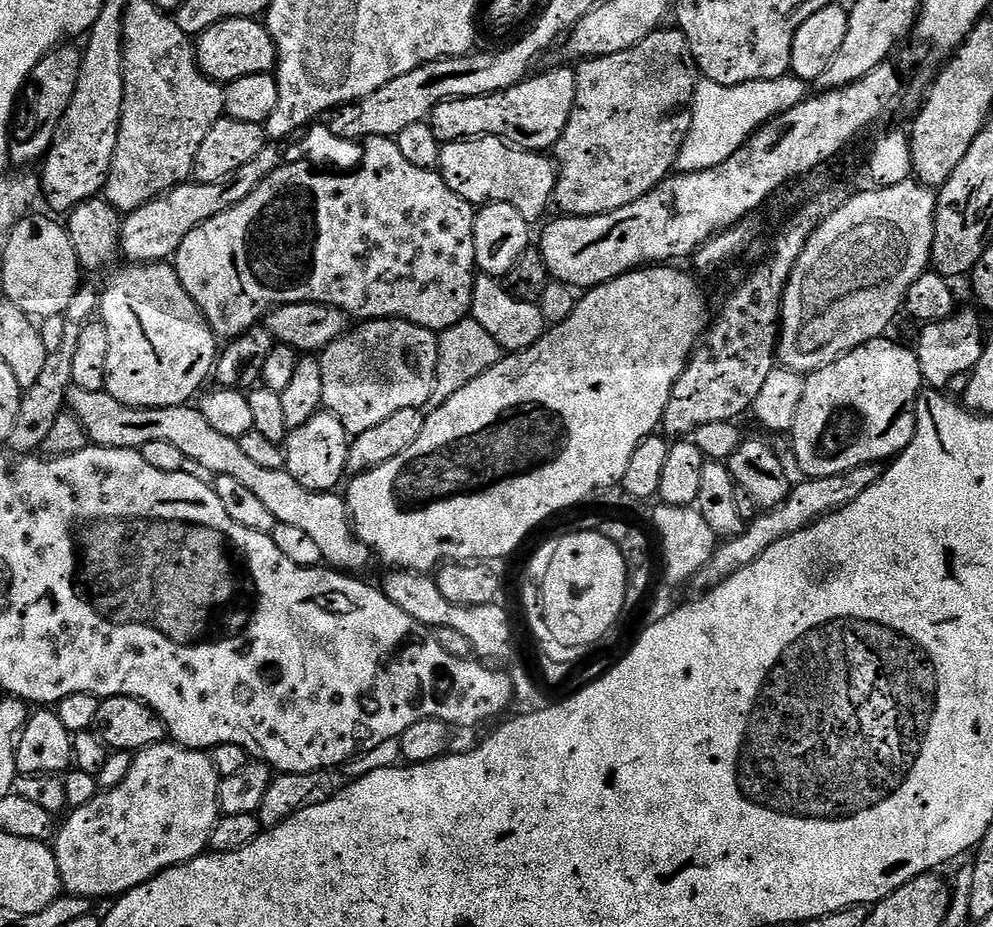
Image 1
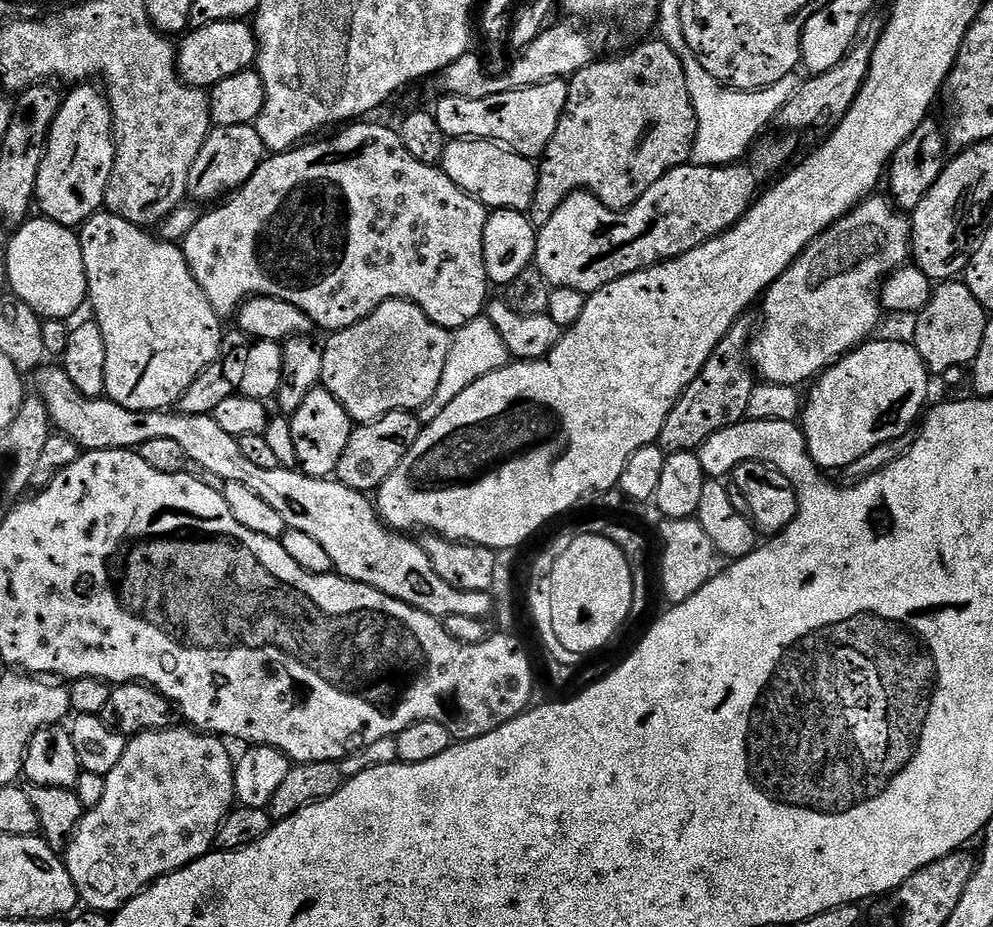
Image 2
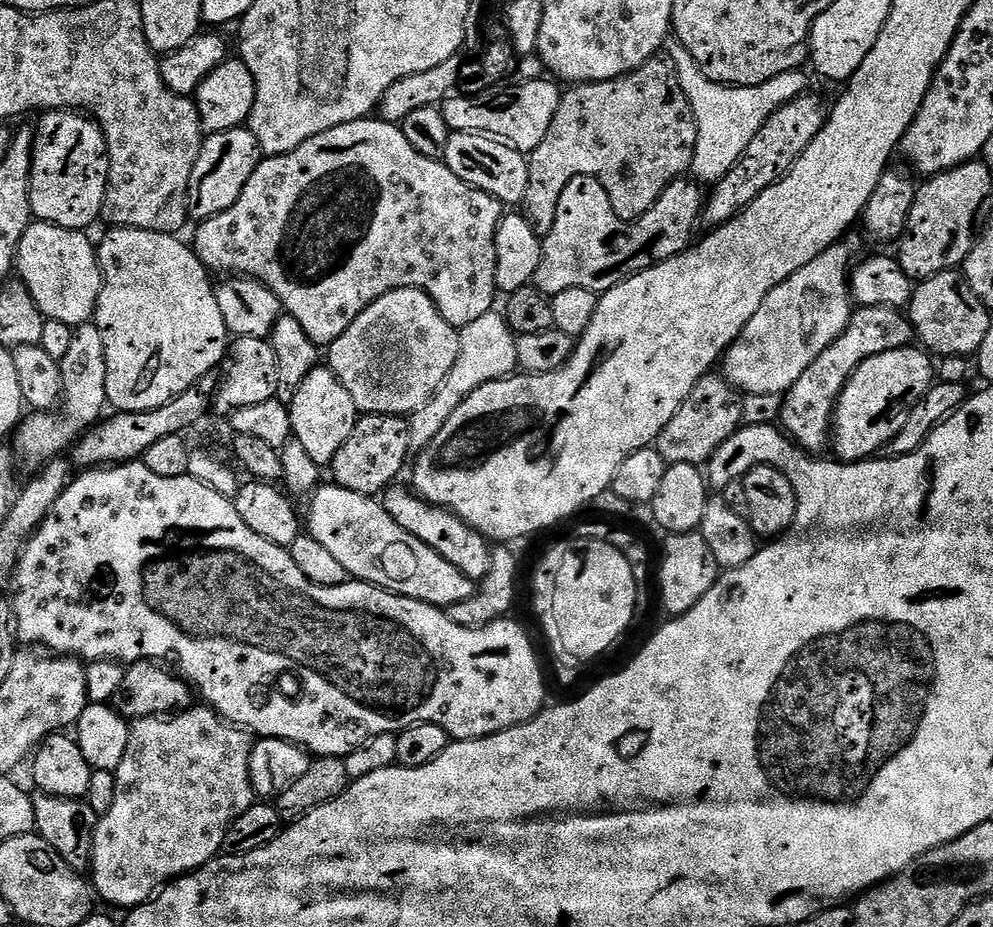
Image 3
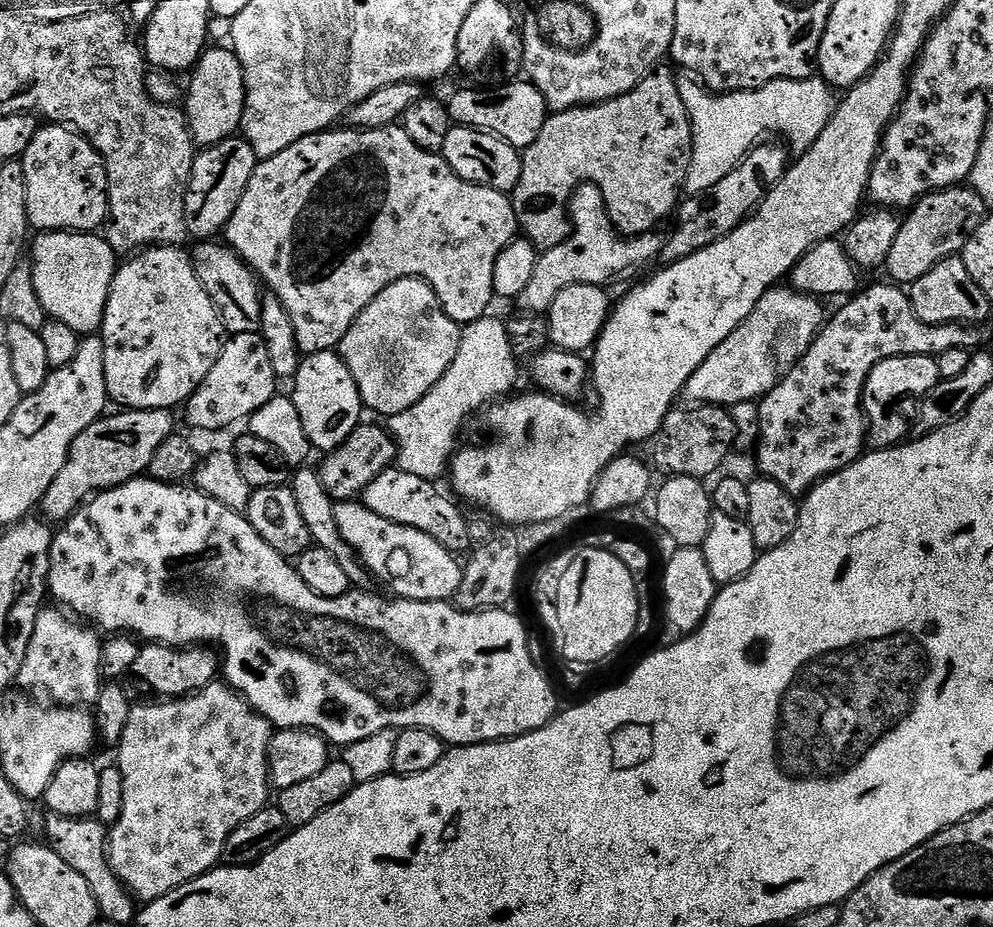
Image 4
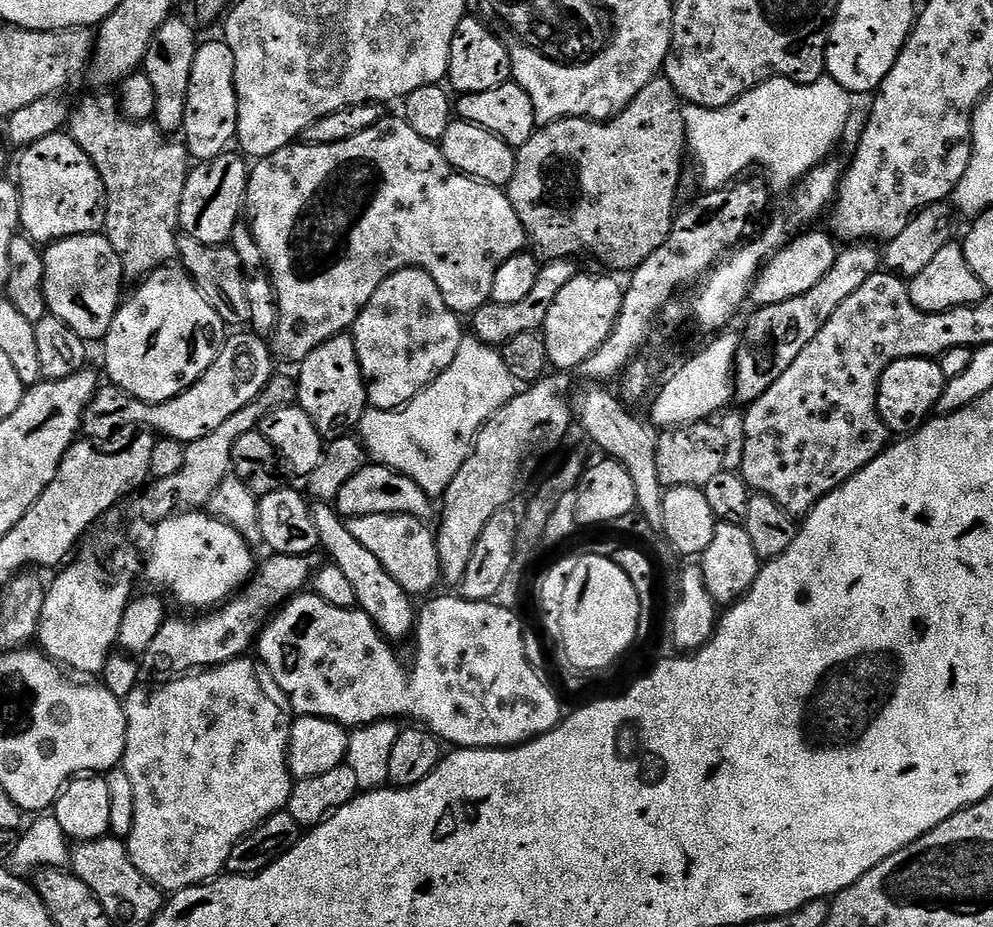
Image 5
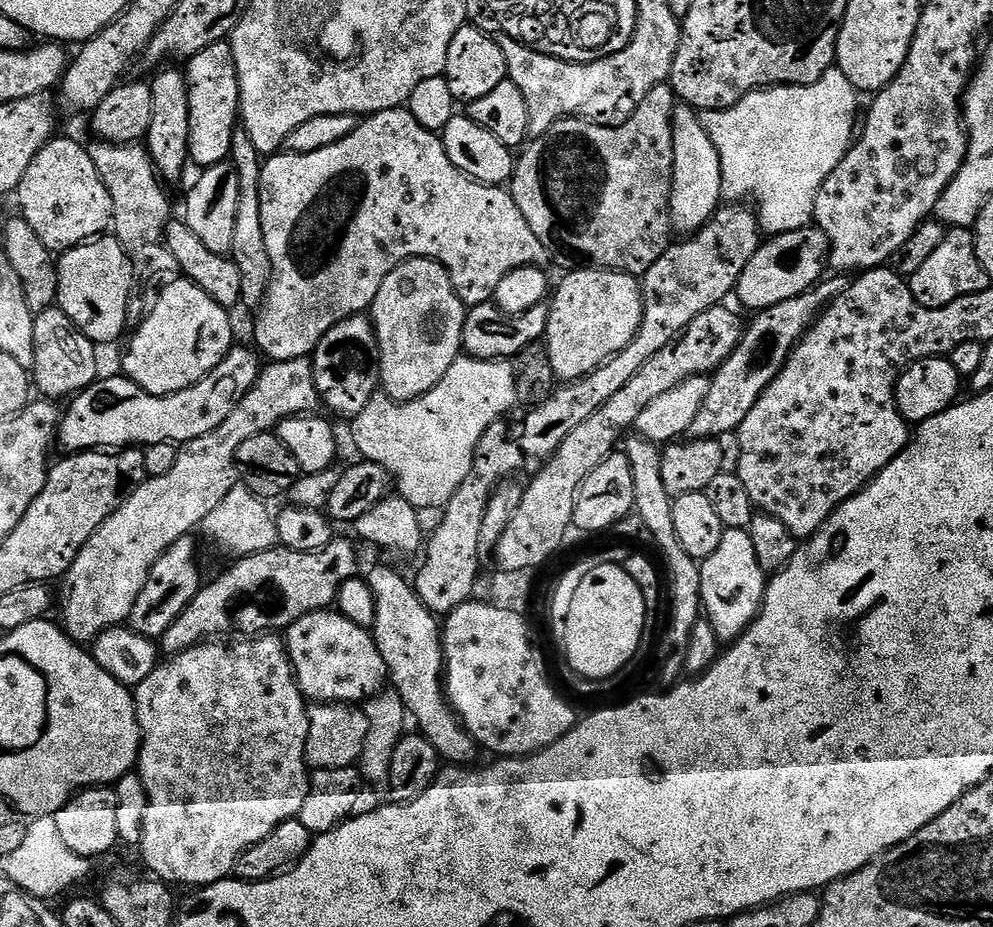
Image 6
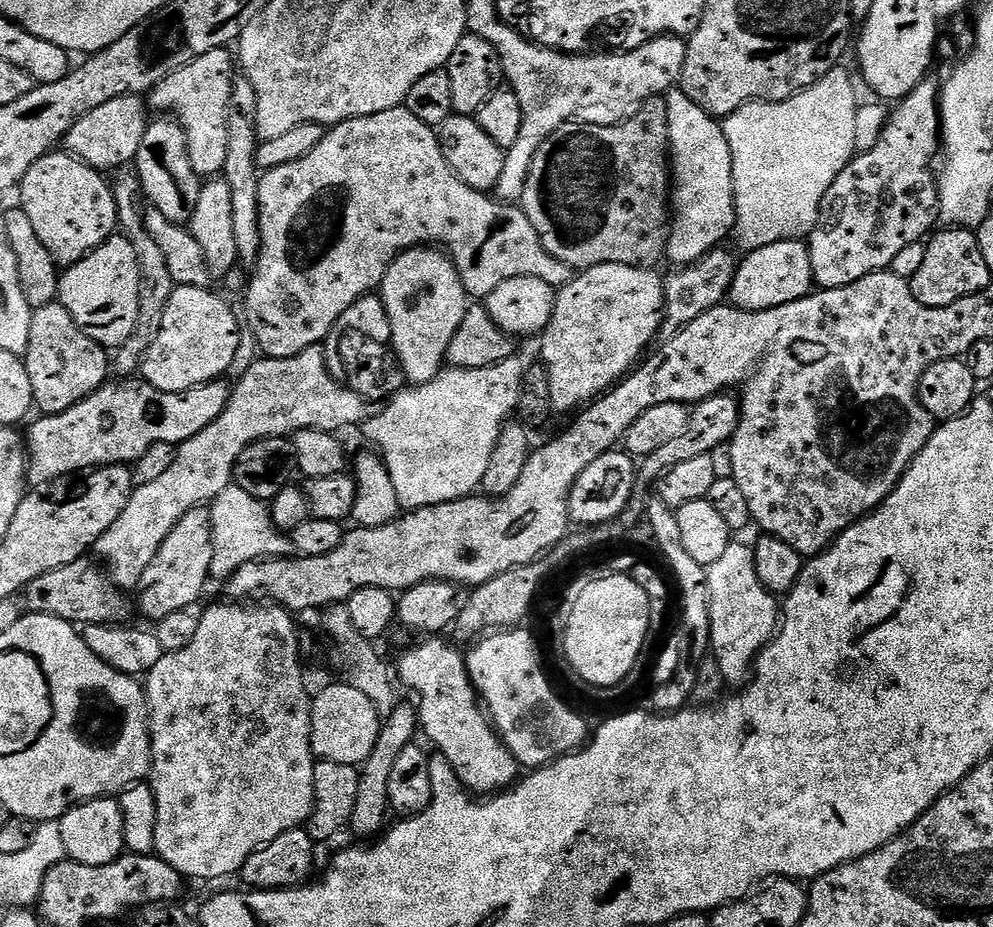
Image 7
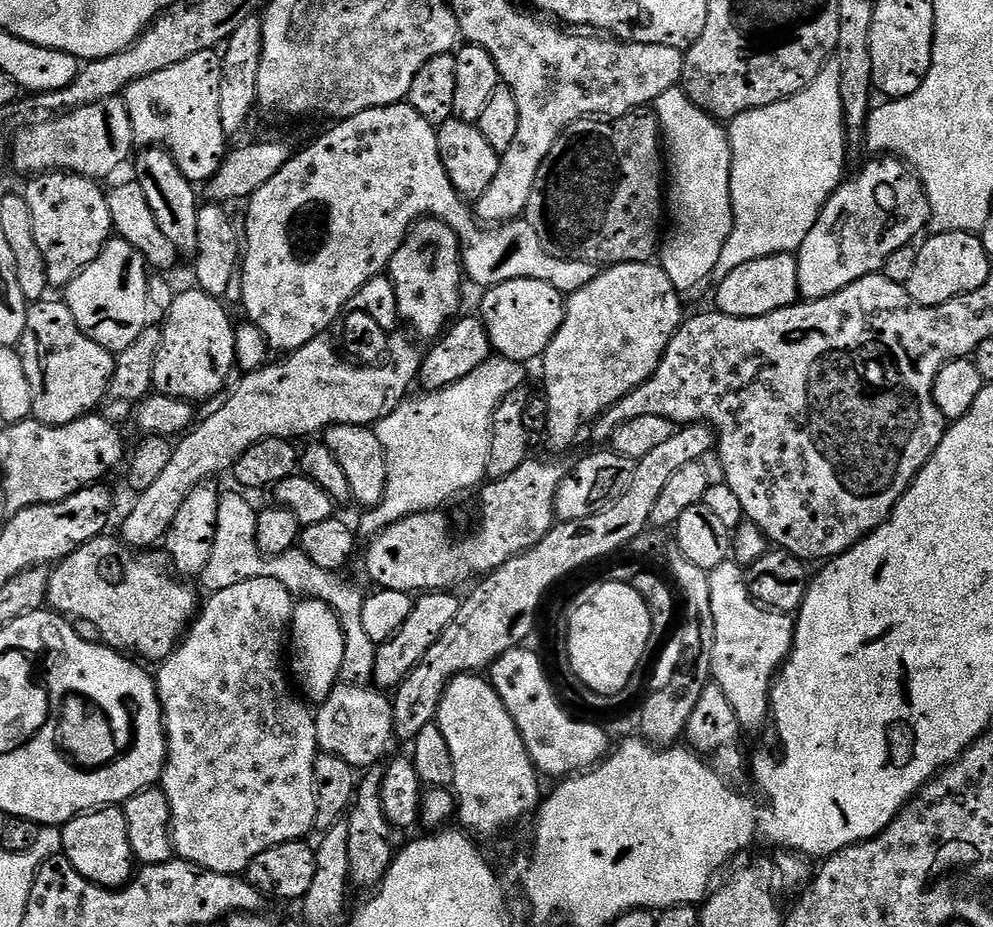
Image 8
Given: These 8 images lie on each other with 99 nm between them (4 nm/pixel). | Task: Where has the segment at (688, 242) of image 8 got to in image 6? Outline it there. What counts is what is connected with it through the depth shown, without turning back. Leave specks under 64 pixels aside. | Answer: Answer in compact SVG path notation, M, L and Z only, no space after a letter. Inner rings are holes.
M677 107L672 119L674 166L672 167L672 226L677 233L693 234L711 220L722 204L722 164L697 109Z

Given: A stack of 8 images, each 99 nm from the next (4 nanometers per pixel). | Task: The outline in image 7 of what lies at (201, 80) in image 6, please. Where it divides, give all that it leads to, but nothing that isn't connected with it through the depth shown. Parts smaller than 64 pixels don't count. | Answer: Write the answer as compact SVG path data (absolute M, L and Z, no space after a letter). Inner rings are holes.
M219 48L202 54L202 58L174 70L146 96L147 107L153 113L171 114L179 120L186 134L190 162L201 178L219 177L226 166L226 110L234 79L234 56L230 53L228 48Z

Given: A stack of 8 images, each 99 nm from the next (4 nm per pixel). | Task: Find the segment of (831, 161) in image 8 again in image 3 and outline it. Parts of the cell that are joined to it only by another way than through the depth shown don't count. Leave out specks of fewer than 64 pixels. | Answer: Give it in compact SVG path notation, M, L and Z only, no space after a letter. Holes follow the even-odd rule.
M672 38L667 41L666 55L672 59L678 70L678 82L682 82L682 90L690 102L698 126L694 165L716 164L717 177L724 176L744 157L746 146L750 146L754 134L762 130L770 114L777 112L782 105L796 96L803 96L809 91L809 73L804 73L804 70L778 74L778 78L770 78L770 82L762 86L734 88L730 84L719 84L706 78L698 62L694 62L690 50L686 50L680 40Z

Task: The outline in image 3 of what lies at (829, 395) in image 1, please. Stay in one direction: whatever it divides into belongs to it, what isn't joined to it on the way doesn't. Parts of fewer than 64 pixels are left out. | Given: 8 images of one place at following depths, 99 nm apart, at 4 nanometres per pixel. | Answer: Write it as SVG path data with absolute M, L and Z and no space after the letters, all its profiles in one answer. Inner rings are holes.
M909 346L883 352L877 356L866 358L858 370L846 382L842 394L836 400L836 411L832 413L832 434L831 439L836 444L835 455L844 462L855 462L866 460L877 455L879 450L887 449L888 443L906 426L906 418L910 418L910 410L914 410L924 395L928 393L929 388L934 383L934 360L923 347Z

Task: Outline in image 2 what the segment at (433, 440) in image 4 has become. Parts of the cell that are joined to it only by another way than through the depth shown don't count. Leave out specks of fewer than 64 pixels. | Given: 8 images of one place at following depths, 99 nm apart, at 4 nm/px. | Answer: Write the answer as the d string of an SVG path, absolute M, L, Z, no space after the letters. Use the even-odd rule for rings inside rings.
M481 318L455 329L452 332L450 355L446 358L446 367L442 369L442 378L438 381L438 390L434 390L434 398L430 398L426 406L418 409L421 425L434 422L434 418L438 418L438 414L442 414L442 410L446 410L446 406L450 406L450 402L454 402L454 398L466 390L466 386L474 386L478 378L486 378L486 374L504 368L509 362L506 342L502 342L502 334L494 330L494 322Z

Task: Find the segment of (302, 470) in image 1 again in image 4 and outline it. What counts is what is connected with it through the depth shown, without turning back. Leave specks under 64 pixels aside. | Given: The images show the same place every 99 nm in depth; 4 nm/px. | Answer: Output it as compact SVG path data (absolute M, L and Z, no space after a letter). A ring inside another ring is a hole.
M339 351L319 352L313 356L305 355L301 359L299 370L296 371L295 384L296 389L291 389L290 395L294 406L298 406L298 415L302 417L302 427L306 429L306 438L310 438L313 449L317 453L327 454L338 446L342 446L342 442L346 442L346 438L350 438L350 434L354 434L354 430L362 423L363 416L360 415L365 415L366 409L358 386L354 382L354 374L350 374Z

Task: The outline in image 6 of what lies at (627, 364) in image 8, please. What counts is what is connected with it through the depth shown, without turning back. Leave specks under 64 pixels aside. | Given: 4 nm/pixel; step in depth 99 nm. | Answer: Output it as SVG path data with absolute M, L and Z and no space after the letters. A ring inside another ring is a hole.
M580 266L564 275L548 304L546 347L557 381L575 382L630 346L642 326L644 289L637 277L625 272Z

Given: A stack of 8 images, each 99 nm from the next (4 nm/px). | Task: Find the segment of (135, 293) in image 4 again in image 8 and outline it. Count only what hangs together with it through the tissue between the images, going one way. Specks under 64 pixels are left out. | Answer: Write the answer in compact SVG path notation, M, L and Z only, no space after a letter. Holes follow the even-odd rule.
M199 290L184 292L173 299L171 306L166 309L168 321L162 324L164 337L158 350L158 358L154 362L154 378L152 387L161 396L173 396L175 400L203 402L218 394L223 388L226 378L233 375L237 367L235 354L236 328L228 317L217 297Z

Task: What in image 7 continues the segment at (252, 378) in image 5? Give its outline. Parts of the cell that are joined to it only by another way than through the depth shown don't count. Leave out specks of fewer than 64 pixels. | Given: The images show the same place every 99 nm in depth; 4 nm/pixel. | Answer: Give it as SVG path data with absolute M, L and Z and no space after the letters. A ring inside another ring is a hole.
M120 378L113 382L105 382L98 390L94 390L94 394L90 394L82 402L78 402L78 406L70 406L70 410L59 412L53 416L44 414L39 418L33 419L27 425L26 431L26 451L28 454L28 478L33 485L49 484L55 480L63 480L65 478L75 477L77 474L83 474L94 468L105 468L111 464L131 465L138 458L142 458L142 454L146 454L146 450L150 450L150 446L158 446L158 442L166 442L167 444L180 445L190 438L194 438L194 434L198 434L198 430L206 430L206 426L210 426L210 422L214 422L214 418L218 418L218 414L222 414L222 410L226 410L228 400L232 396L232 388L227 379L212 380L209 384L203 384L197 388L191 388L185 392L163 392L154 386L150 386L143 378Z

